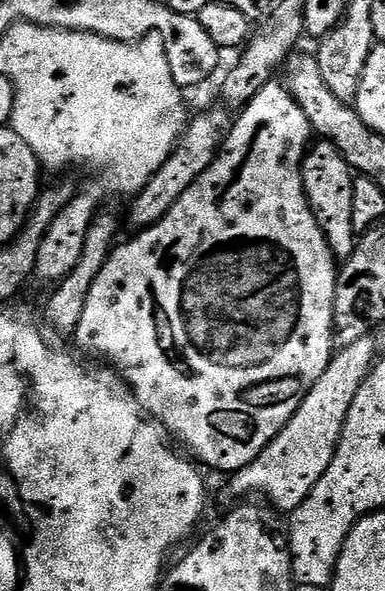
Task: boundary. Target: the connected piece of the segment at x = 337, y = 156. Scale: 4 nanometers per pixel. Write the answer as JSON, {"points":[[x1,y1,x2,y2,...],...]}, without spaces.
{"points":[[324,139,312,143,306,149,302,170,303,189,307,195,309,206,317,218,317,226,321,226,321,234,325,234,325,242,329,242,336,261,345,262,353,254,357,243,357,233,353,224,353,194,356,173,351,167,351,163,341,154,341,150,337,150,337,146,333,146]]}

